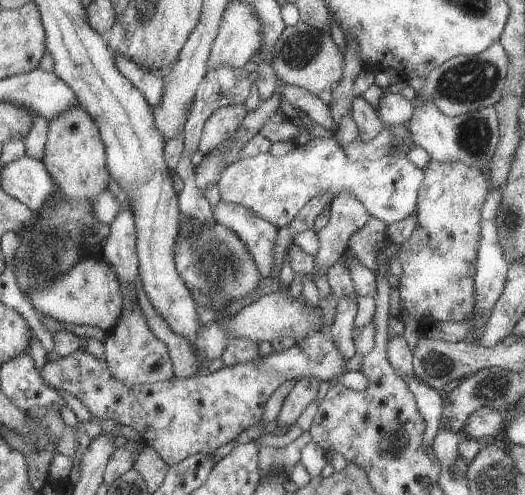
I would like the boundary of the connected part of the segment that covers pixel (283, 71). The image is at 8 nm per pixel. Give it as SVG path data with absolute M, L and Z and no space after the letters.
M297 21L293 26L285 26L273 44L271 68L283 85L291 84L305 88L309 94L317 96L321 90L332 90L342 78L343 56L329 34L317 30L306 23Z

